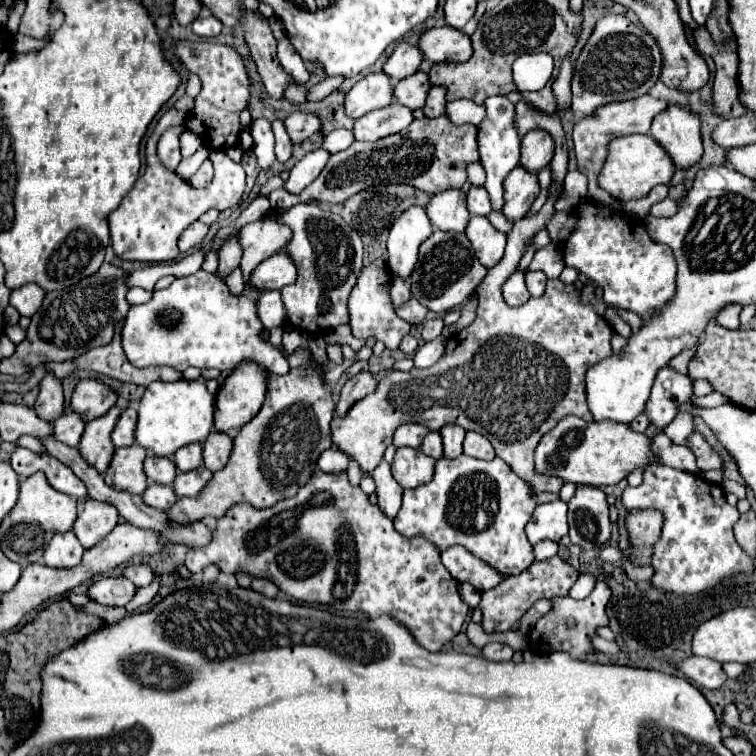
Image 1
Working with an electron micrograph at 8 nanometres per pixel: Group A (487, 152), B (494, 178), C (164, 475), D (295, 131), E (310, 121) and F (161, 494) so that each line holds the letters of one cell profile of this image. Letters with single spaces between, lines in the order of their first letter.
A B
C
D E
F

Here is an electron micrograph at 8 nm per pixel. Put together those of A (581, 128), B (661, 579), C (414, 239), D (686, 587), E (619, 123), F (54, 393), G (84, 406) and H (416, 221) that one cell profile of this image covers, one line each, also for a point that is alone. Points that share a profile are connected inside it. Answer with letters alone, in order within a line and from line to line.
A E
B D
C H
F
G

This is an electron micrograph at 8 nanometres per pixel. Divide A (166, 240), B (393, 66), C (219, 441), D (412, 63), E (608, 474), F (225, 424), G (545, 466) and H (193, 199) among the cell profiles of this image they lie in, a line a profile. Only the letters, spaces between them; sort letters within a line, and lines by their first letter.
A H
B D
C
E G
F

